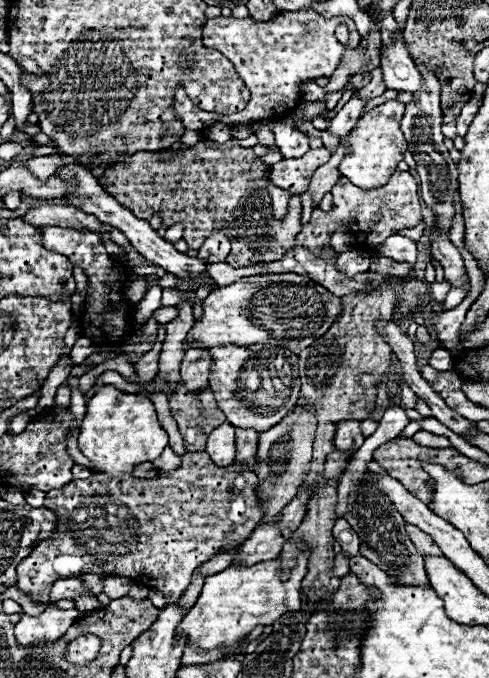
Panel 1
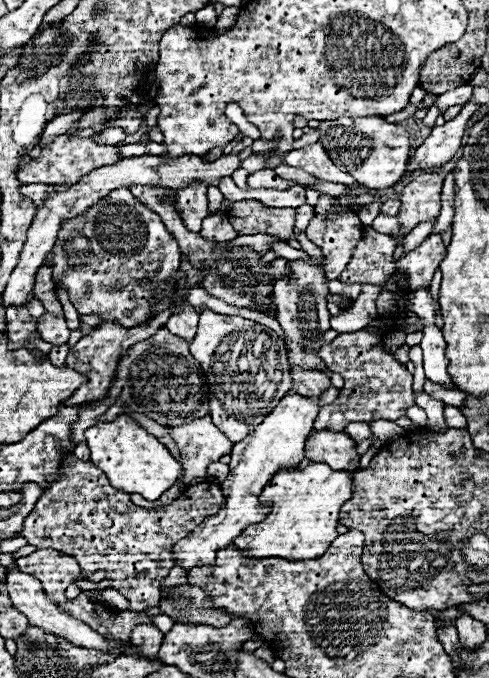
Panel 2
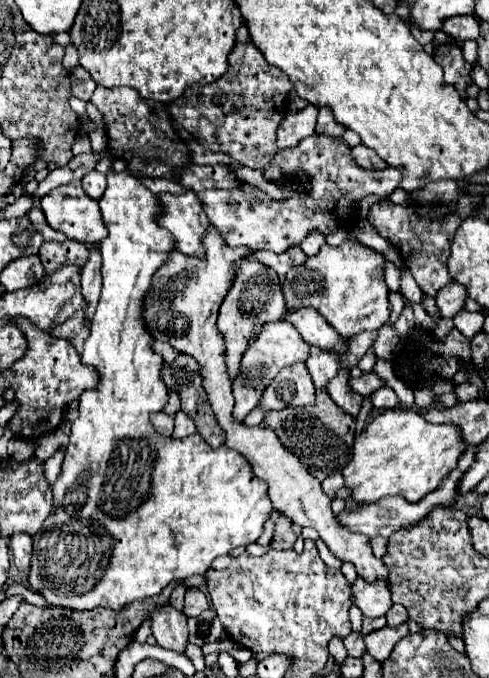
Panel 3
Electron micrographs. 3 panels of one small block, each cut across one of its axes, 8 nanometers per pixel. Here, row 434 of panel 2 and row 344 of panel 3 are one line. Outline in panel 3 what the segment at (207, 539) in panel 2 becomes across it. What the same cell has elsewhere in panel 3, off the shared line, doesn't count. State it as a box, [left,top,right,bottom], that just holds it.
[232,320,310,420]

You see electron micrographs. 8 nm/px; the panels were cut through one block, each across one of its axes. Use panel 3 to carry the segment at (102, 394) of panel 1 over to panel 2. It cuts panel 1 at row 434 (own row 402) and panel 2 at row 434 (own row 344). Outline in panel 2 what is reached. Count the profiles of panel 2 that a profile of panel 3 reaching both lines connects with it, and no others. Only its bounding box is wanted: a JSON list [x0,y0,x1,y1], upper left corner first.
[84,414,180,500]

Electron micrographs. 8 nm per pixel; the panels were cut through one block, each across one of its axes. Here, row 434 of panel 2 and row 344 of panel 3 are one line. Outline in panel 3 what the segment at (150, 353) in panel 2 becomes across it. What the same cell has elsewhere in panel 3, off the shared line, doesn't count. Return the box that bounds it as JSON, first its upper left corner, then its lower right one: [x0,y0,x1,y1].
[50,312,88,352]

